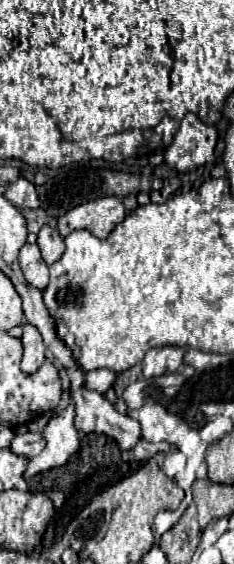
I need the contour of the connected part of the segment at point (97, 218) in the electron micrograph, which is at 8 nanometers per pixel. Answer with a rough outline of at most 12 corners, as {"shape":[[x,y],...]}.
{"shape":[[104,196],[58,218],[58,232],[88,230],[106,238],[126,216],[122,202]]}

